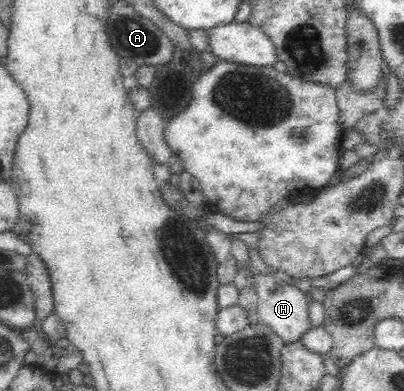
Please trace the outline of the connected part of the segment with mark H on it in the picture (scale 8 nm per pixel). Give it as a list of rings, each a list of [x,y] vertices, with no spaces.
[[[273,274],[253,275],[256,288],[258,288],[257,316],[261,322],[267,323],[277,333],[285,344],[295,344],[301,341],[305,332],[312,327],[309,318],[309,297],[307,292],[301,292],[298,288],[285,281],[276,279]]]

